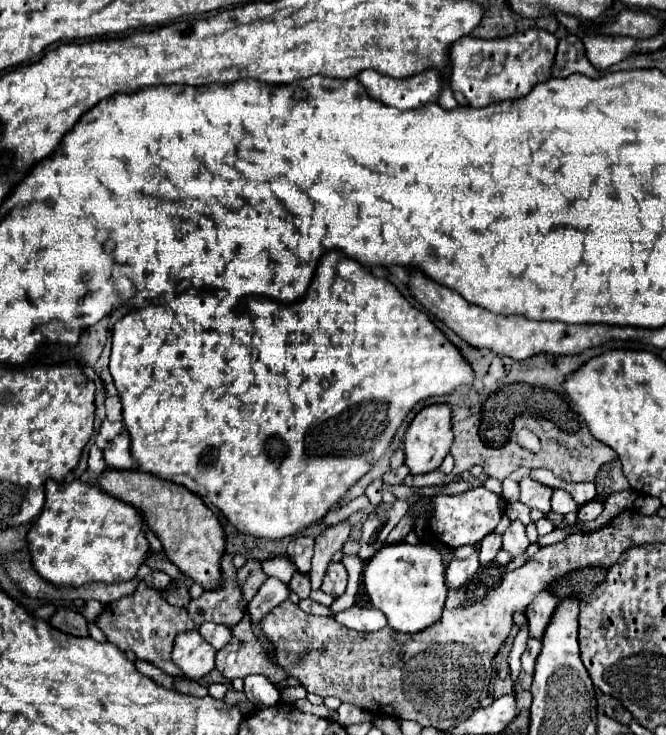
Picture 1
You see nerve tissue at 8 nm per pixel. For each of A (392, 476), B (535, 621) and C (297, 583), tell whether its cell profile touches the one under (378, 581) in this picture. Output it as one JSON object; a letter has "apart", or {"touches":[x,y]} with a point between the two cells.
{"A":"apart","B":"apart","C":"apart"}

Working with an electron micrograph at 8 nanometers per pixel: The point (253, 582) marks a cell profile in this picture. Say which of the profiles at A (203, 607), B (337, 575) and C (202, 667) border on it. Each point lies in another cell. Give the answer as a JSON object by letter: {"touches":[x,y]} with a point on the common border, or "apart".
{"A":{"touches":[242,597]},"B":"apart","C":"apart"}

